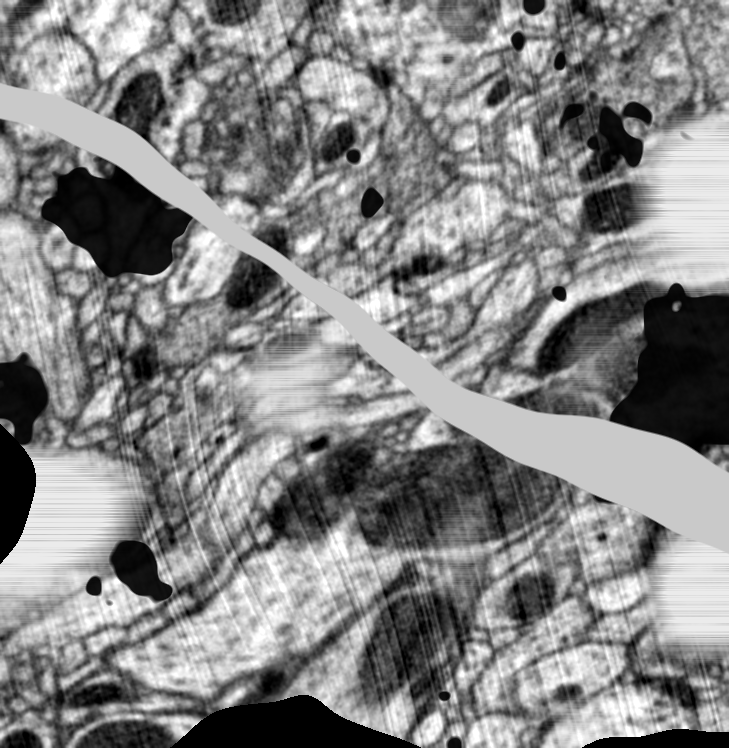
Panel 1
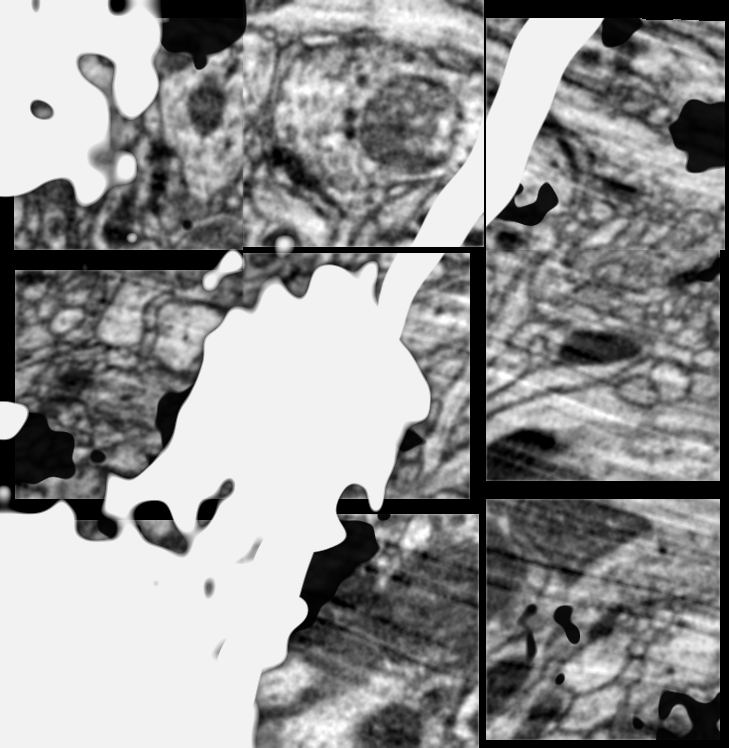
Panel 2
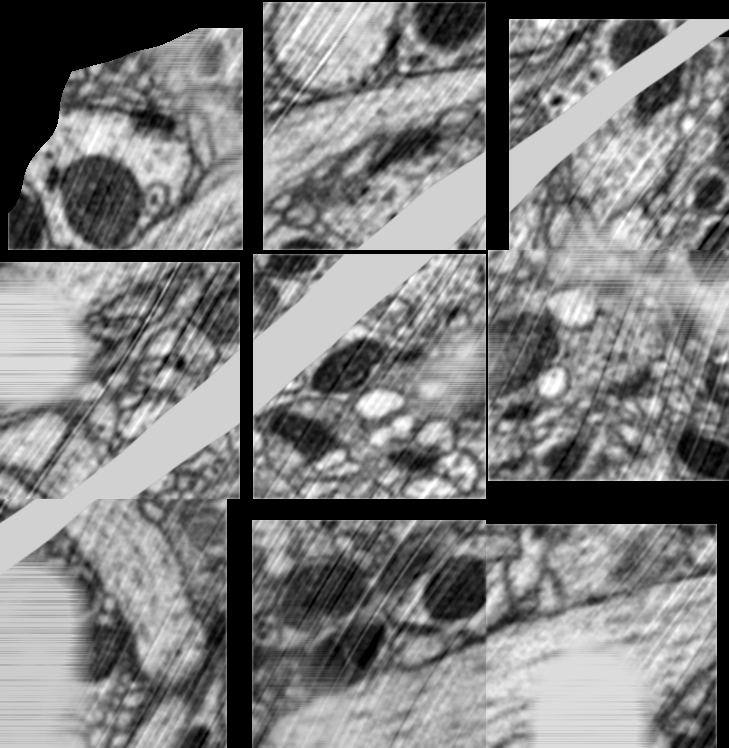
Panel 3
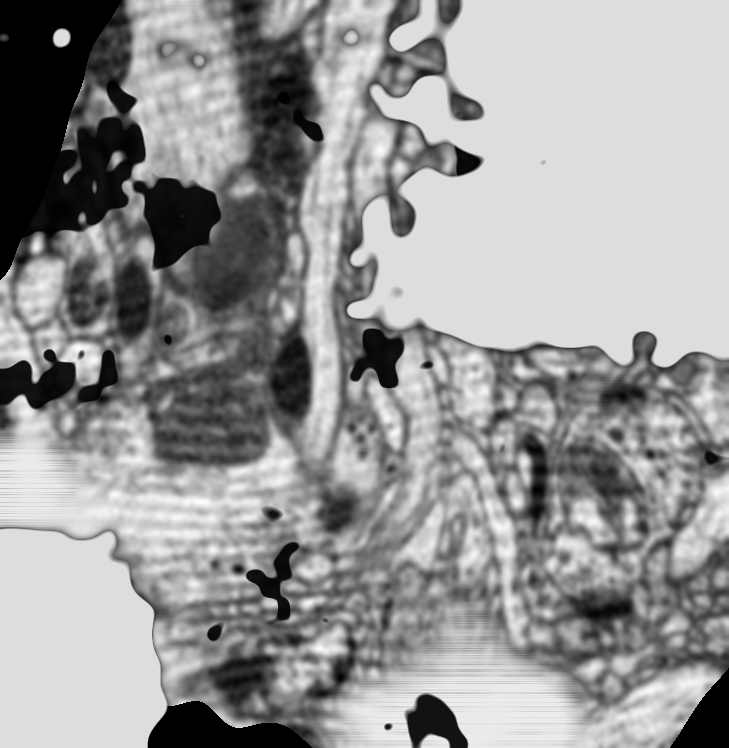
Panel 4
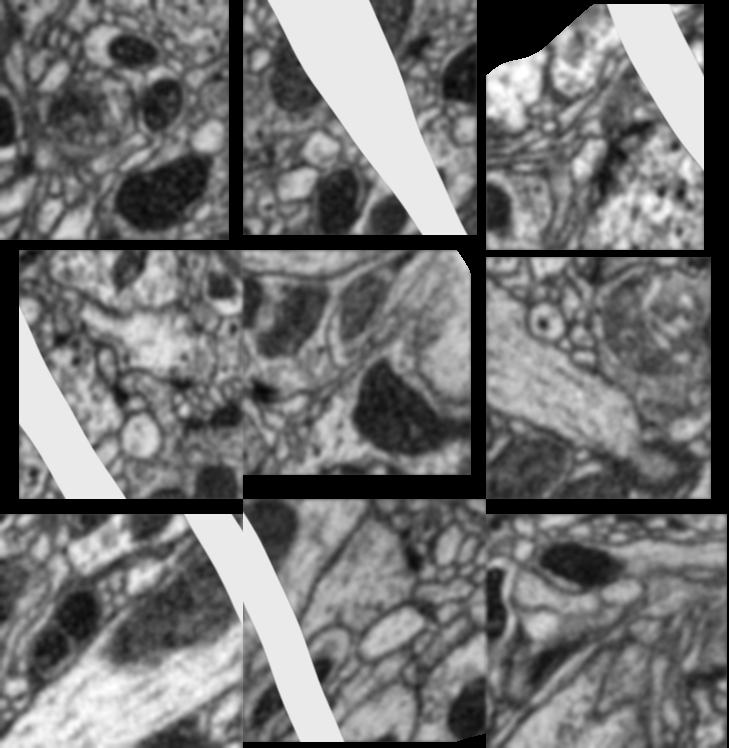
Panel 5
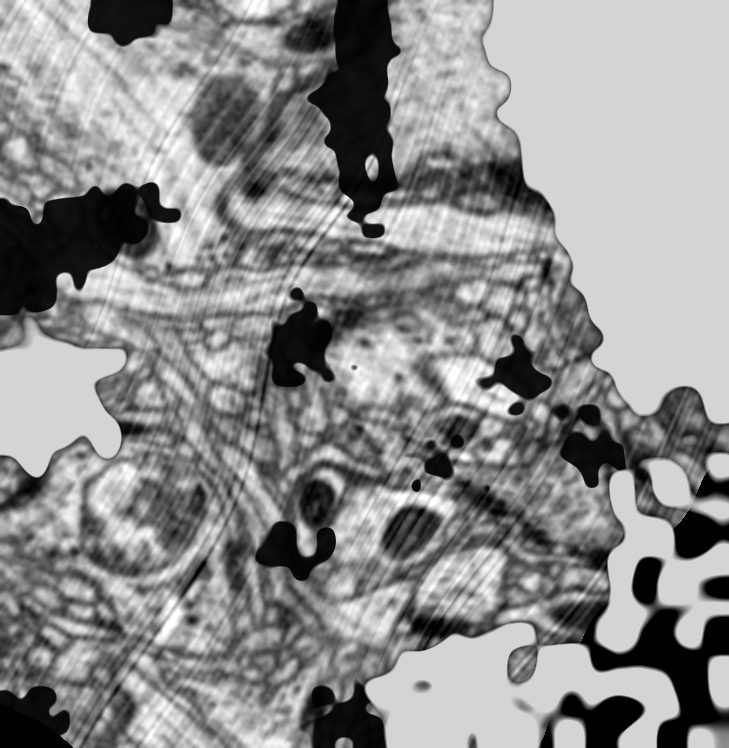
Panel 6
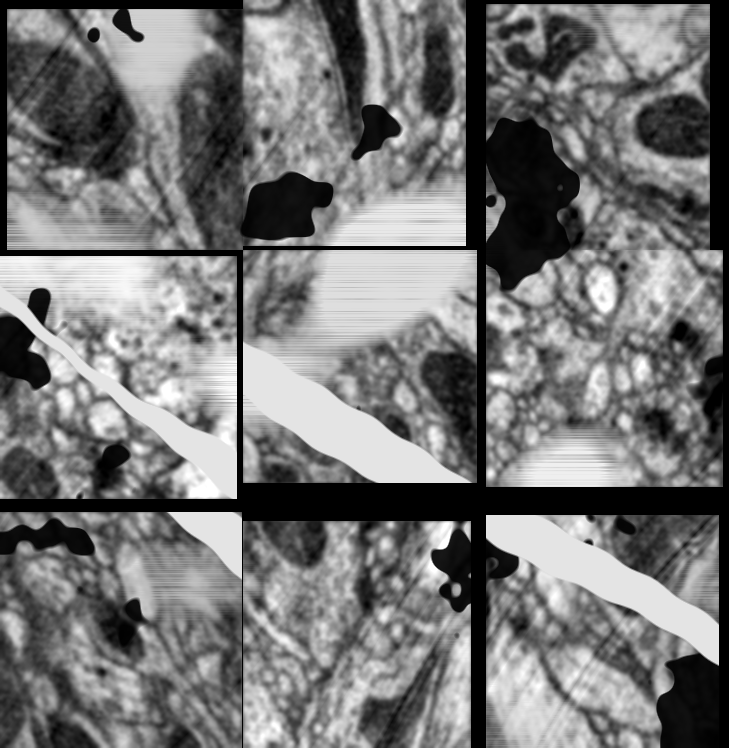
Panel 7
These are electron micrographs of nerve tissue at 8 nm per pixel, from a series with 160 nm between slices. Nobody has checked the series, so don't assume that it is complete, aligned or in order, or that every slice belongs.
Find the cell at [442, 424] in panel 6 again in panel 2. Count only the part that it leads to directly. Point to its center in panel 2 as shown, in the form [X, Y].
[419, 328]

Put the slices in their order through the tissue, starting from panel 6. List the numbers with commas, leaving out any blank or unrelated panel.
6, 4, 2, 1, 7, 5, 3

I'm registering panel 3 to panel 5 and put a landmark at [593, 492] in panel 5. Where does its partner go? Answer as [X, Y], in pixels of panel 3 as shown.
[108, 638]

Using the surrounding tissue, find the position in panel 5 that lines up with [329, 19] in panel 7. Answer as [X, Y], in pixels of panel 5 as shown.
[556, 669]

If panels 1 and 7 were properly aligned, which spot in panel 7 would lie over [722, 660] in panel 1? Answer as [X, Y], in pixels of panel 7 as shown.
[550, 408]

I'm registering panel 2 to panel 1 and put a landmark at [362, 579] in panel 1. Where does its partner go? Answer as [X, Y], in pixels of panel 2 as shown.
[345, 678]

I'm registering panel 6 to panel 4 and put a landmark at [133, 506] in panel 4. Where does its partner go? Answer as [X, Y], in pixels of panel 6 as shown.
[106, 43]

